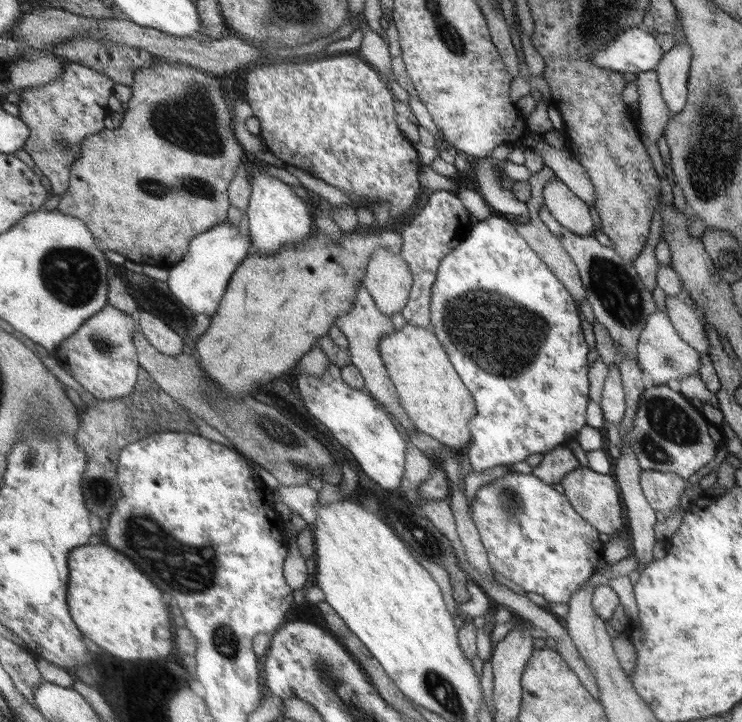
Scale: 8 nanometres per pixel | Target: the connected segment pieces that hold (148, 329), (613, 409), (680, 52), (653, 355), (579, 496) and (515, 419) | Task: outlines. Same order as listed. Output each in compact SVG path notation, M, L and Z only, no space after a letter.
M142 309L137 316L139 322L139 331L144 334L148 342L158 352L166 356L178 356L186 351L182 337L176 334L172 328L160 318L143 312Z
M619 364L608 365L609 374L602 390L600 406L604 419L609 423L619 425L623 422L627 412L627 395L623 388L622 374L619 372Z
M676 44L660 59L656 68L662 98L670 110L670 117L682 112L687 102L687 84L692 62L692 50L685 44Z
M656 312L648 318L647 326L639 338L639 362L643 373L652 377L654 385L665 385L669 380L680 381L692 374L699 374L702 357L676 332L675 325L664 312Z
M580 467L564 474L560 483L564 487L564 495L574 505L579 516L595 525L600 532L611 535L616 530L623 528L624 514L622 514L622 510L624 510L624 506L620 502L619 486L613 475L598 474L588 467Z
M492 214L474 224L468 237L462 240L448 256L441 260L439 273L431 294L432 331L446 349L456 373L462 378L475 399L478 413L471 420L472 446L466 449L472 472L486 472L494 466L510 466L525 460L530 454L543 454L554 451L556 446L565 446L575 440L581 428L586 427L586 406L588 406L588 344L582 334L582 320L578 316L578 306L566 287L560 283L550 268L530 249L519 235L516 227L506 219Z

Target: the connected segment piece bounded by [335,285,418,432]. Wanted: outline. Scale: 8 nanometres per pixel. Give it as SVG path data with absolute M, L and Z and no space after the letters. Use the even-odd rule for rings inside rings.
M366 285L359 288L359 297L356 299L356 304L351 309L351 312L346 316L340 316L336 320L335 325L344 333L349 342L348 351L351 353L352 365L357 368L365 381L364 390L371 393L371 396L374 396L375 400L383 404L406 431L418 431L415 422L410 420L410 416L404 410L398 389L394 387L393 381L387 374L387 367L383 363L382 353L380 352L380 339L384 338L384 335L394 333L392 320L386 314L380 312Z

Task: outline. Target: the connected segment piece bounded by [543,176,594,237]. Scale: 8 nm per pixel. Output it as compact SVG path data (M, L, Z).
M554 176L546 182L543 189L544 204L551 210L552 216L564 228L577 236L590 236L590 228L594 234L594 220L590 216L590 208L568 188L558 177Z

